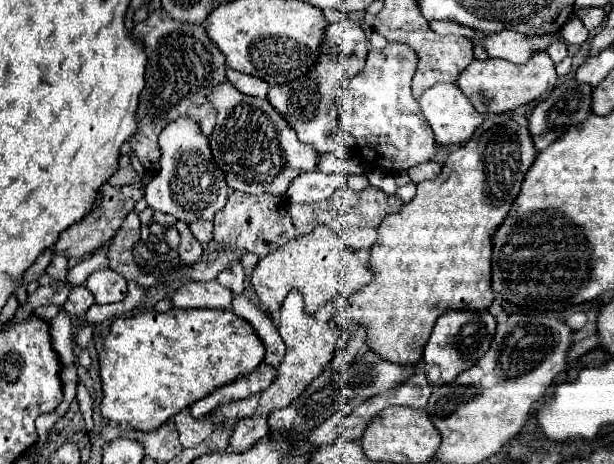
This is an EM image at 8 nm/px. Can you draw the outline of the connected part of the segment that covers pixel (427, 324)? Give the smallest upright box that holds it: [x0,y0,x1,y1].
[334,113,536,365]

